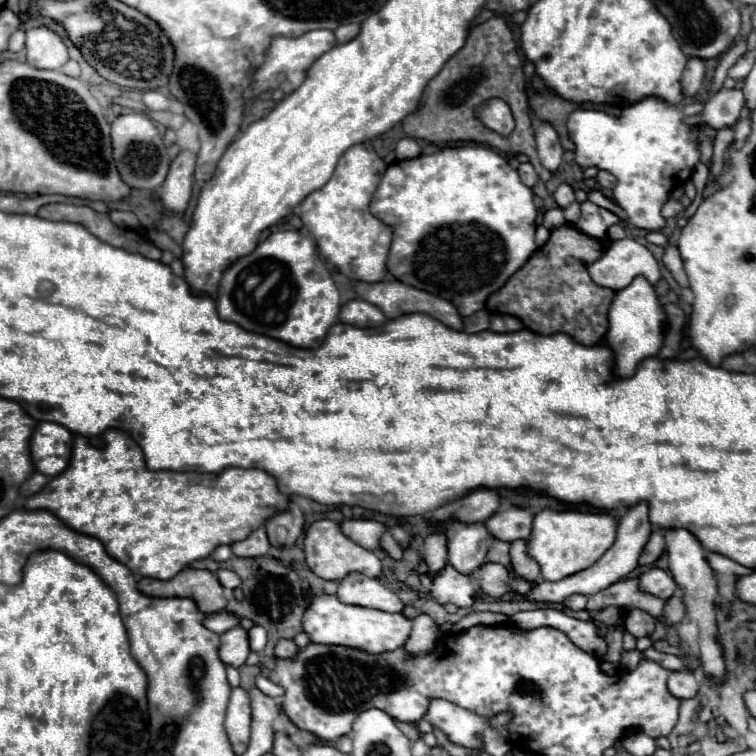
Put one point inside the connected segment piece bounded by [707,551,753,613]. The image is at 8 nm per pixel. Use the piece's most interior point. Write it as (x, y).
(725, 570)

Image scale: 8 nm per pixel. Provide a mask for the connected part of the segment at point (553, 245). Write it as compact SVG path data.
M563 225L551 231L549 241L499 289L487 299L491 313L519 317L527 329L541 335L565 333L581 345L597 345L607 333L607 311L615 291L591 281L587 267L603 255L599 241Z

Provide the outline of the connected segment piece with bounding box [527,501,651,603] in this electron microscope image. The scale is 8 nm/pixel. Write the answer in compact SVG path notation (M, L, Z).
M645 501L633 505L627 509L627 513L621 517L619 521L619 529L617 529L617 541L615 545L591 567L569 575L561 581L541 581L539 587L535 587L535 591L531 591L531 595L527 595L531 601L539 601L539 603L563 603L563 599L567 599L569 595L575 593L583 593L583 595L595 595L603 589L607 589L611 583L617 583L619 579L623 579L625 575L629 575L635 567L637 567L637 559L639 553L643 551L647 539L651 535L651 521L649 521L649 505Z

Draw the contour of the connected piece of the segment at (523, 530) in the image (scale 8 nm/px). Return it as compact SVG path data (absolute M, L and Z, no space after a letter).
M509 507L485 521L491 535L503 541L527 539L533 527L533 513L523 507Z

